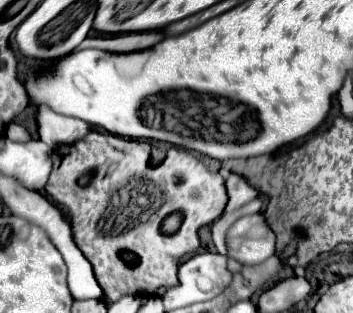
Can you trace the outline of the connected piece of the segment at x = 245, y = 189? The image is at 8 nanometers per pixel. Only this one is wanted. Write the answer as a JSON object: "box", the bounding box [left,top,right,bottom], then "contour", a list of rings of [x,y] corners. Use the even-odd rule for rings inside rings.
{"box":[226,173,258,211],"contour":[[[234,173],[226,177],[226,189],[228,189],[226,211],[242,207],[244,203],[248,203],[248,201],[258,197],[258,191],[254,187],[250,187],[240,175],[234,175]]]}

